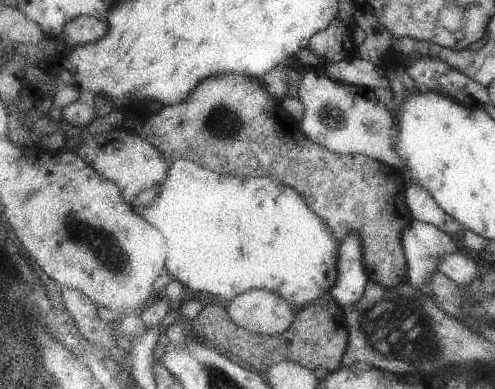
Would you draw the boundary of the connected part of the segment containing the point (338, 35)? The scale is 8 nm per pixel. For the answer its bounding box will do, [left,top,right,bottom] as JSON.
[311,20,359,63]

